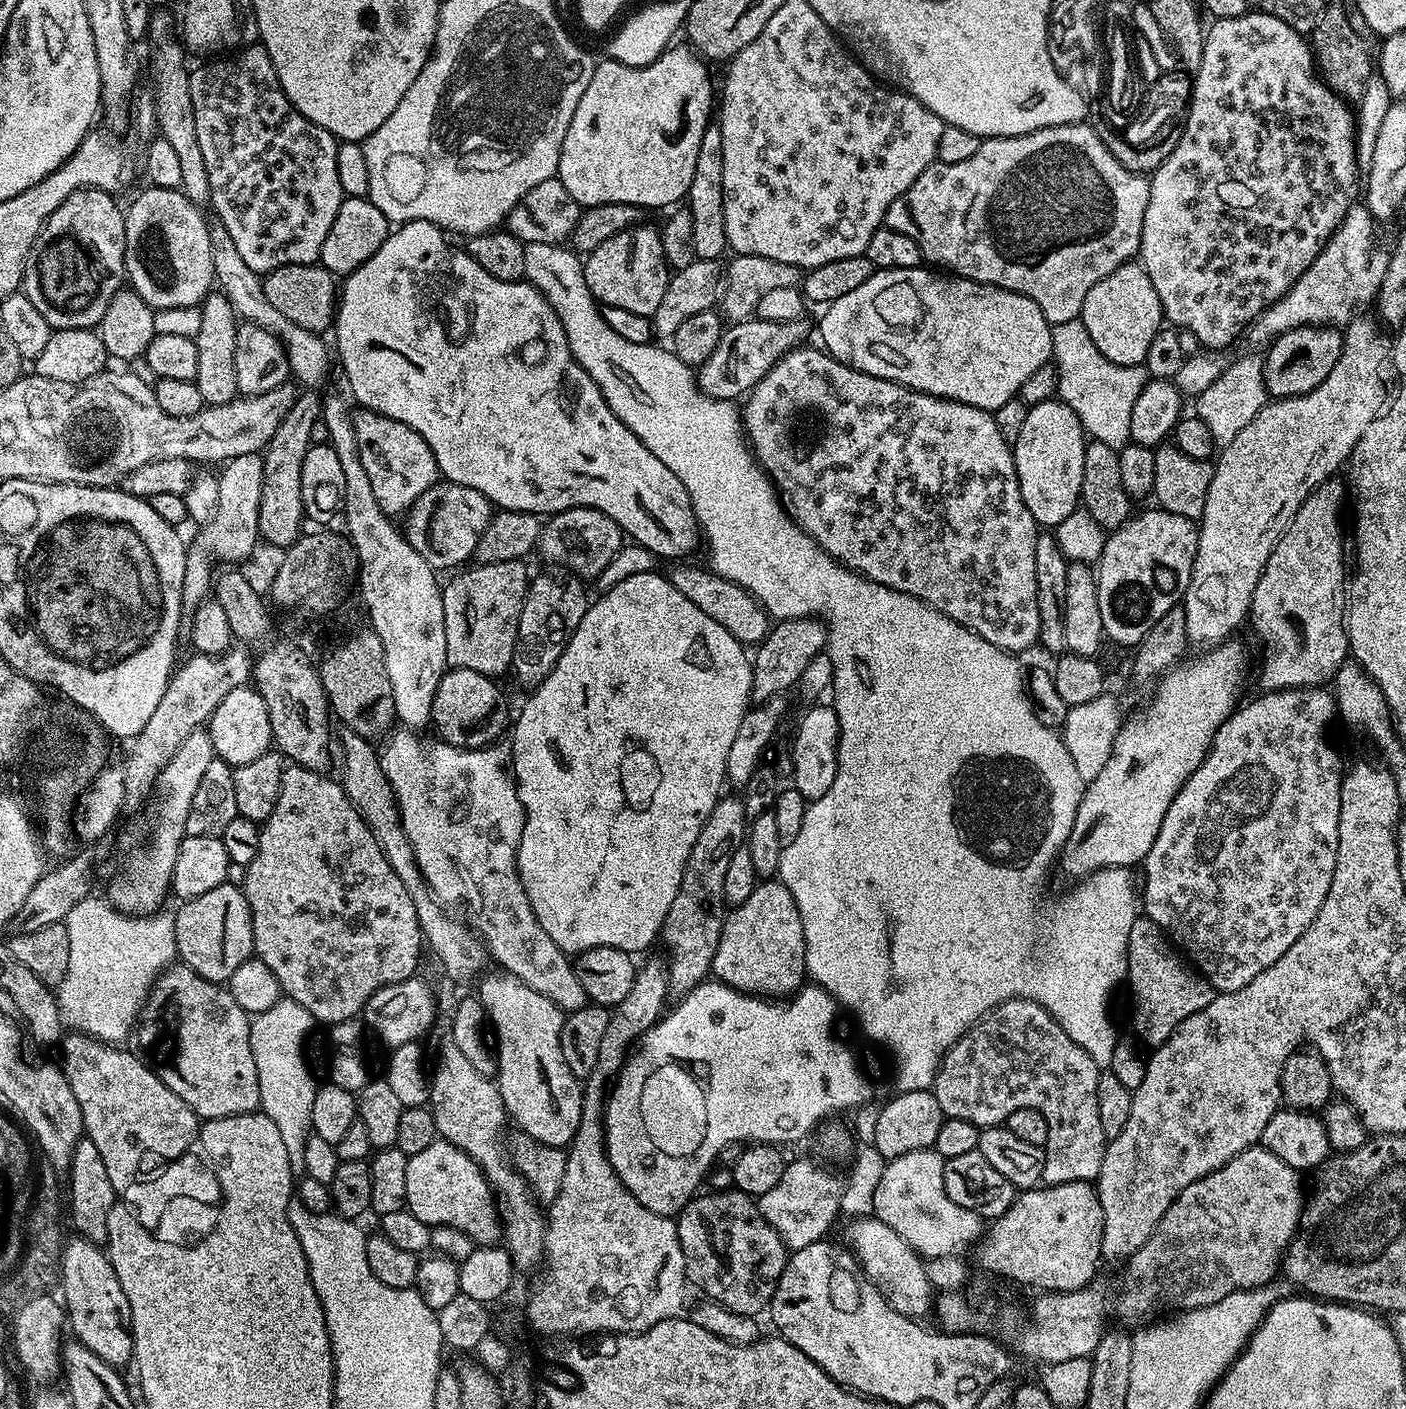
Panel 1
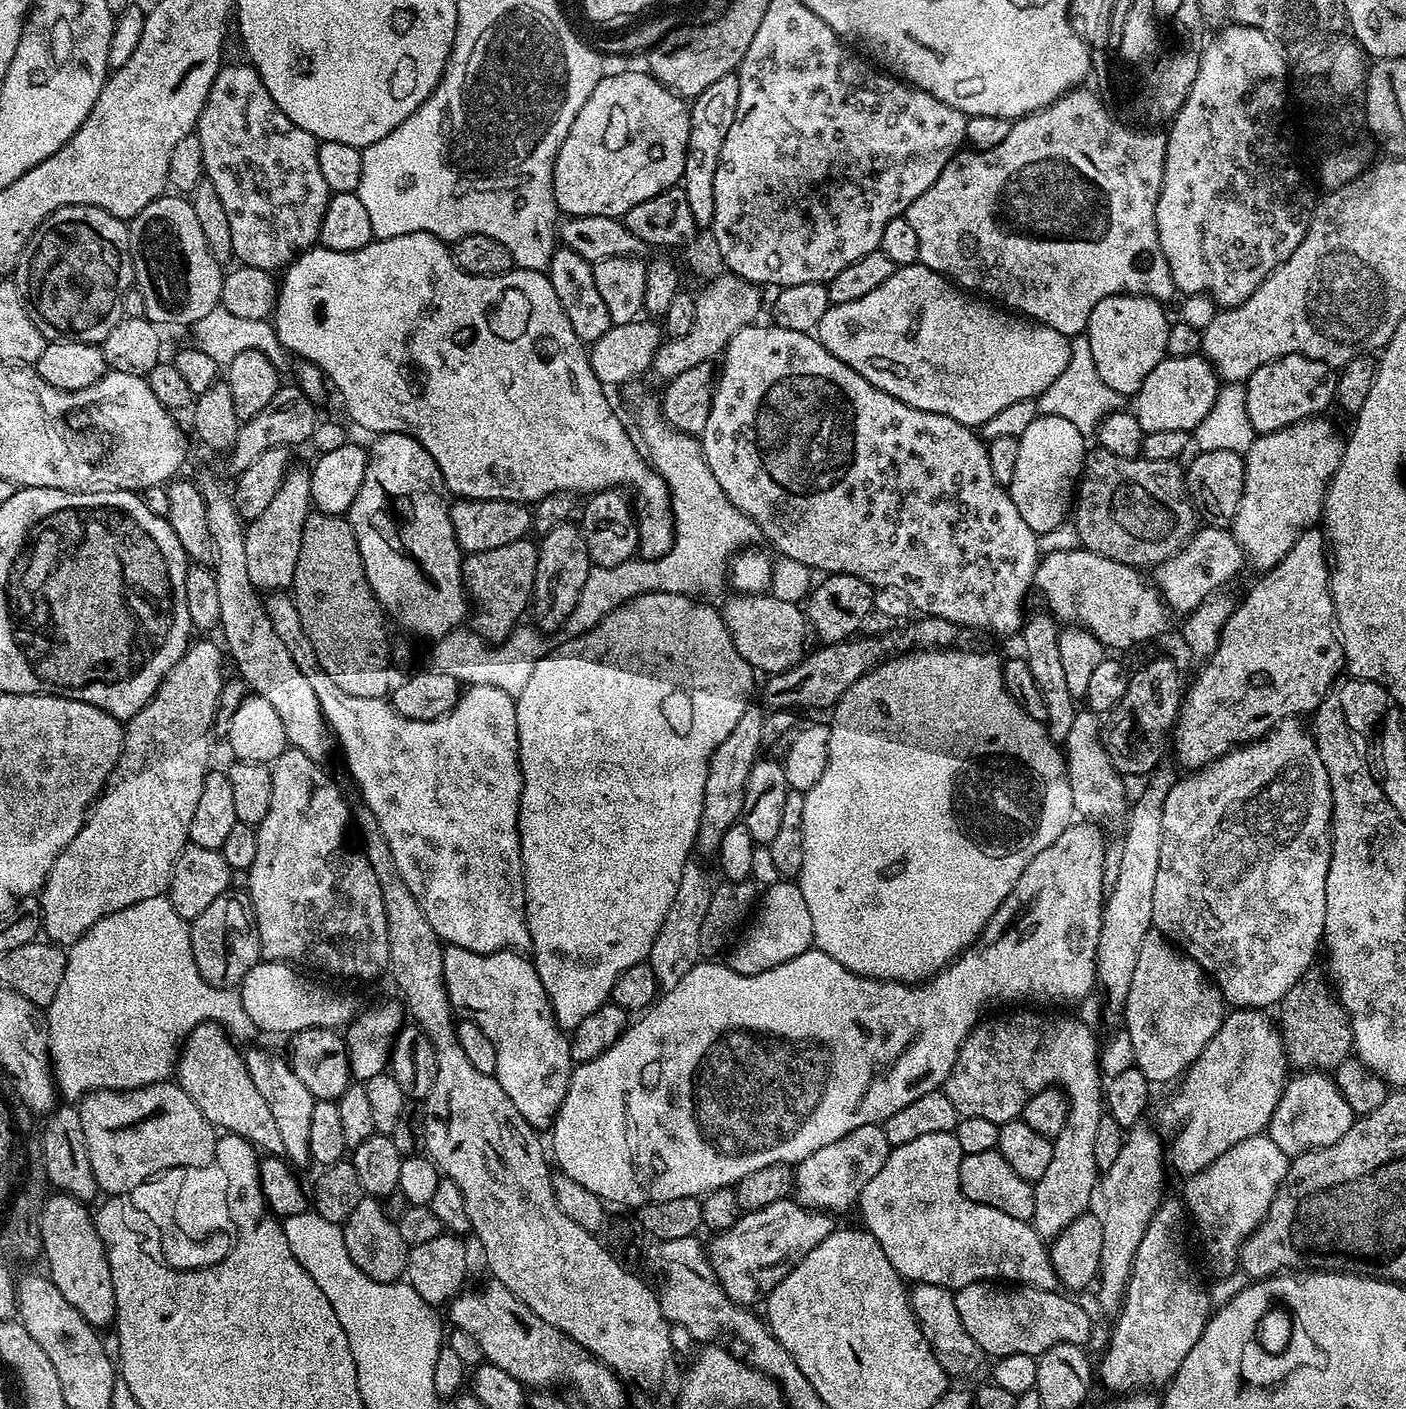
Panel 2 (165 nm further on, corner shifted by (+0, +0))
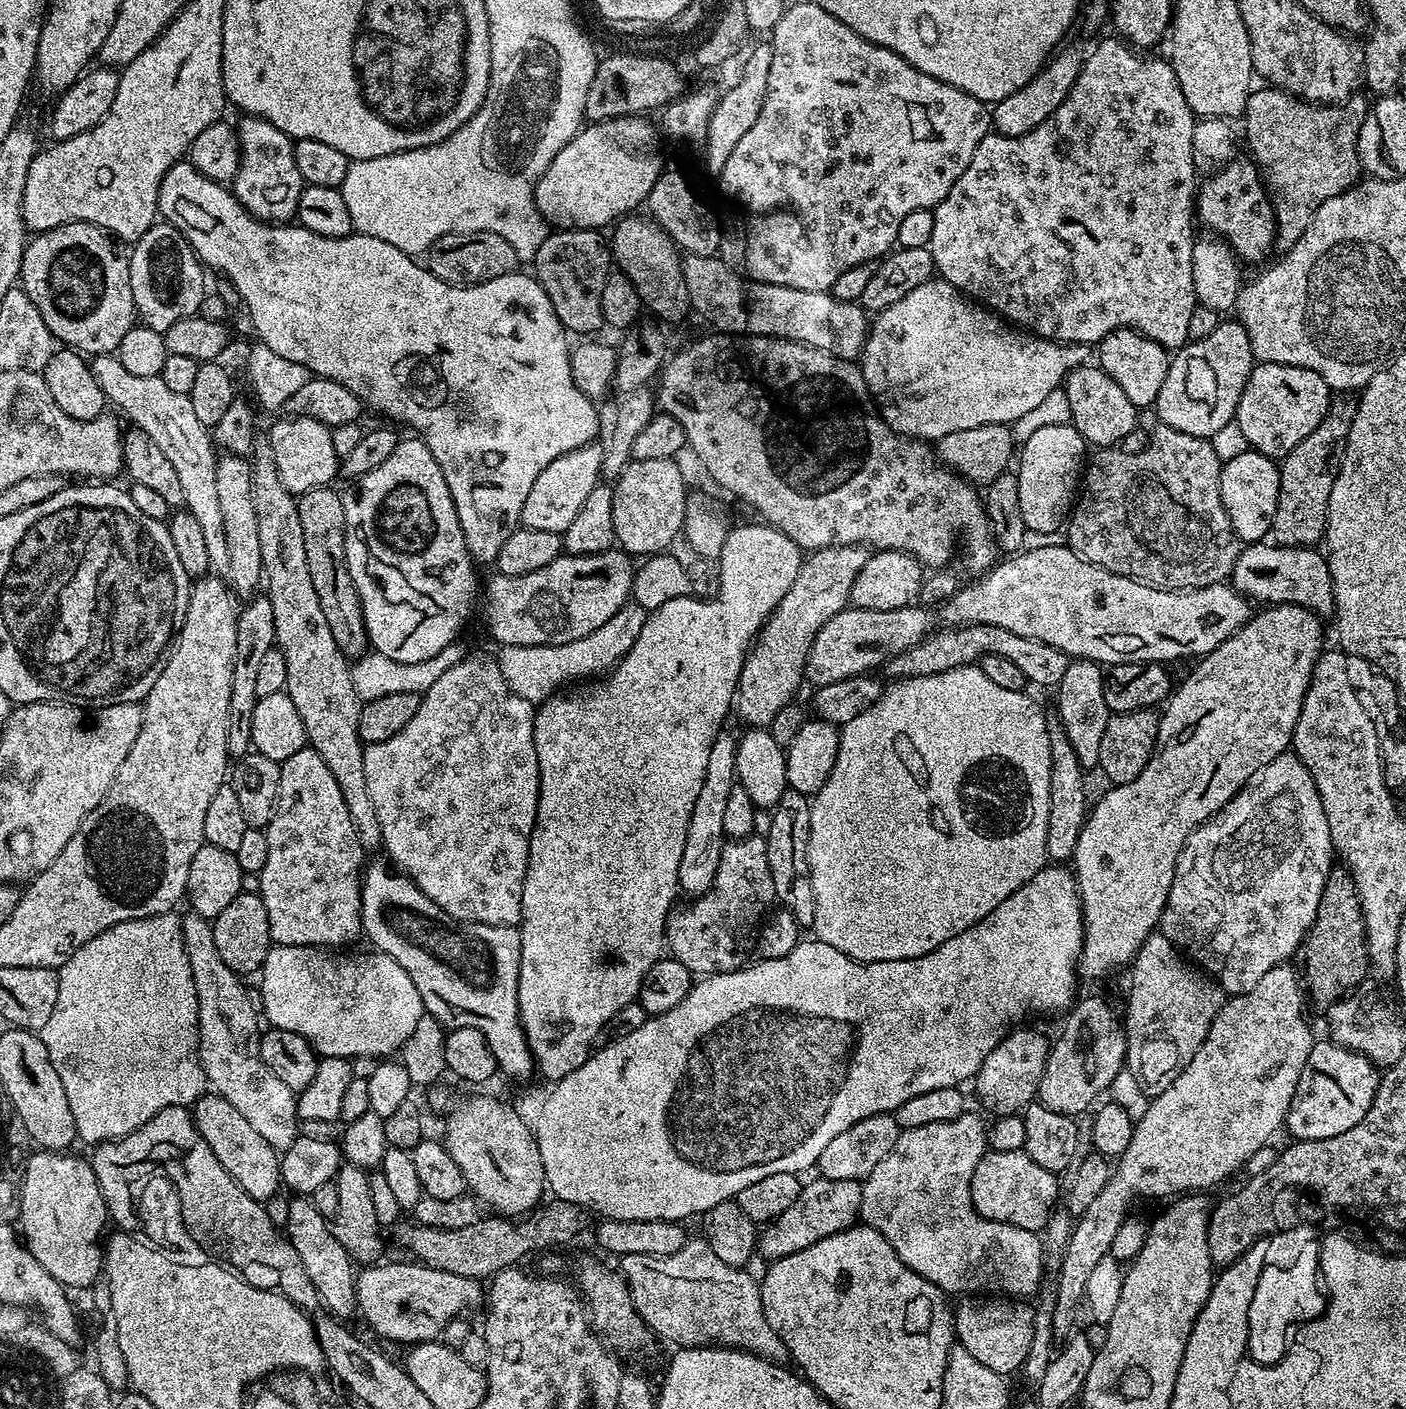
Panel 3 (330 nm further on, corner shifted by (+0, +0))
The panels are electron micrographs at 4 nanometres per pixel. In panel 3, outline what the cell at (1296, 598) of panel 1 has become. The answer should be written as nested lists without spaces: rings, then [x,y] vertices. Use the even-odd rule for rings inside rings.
[[[1273,604],[1261,607],[1261,609],[1261,612],[1259,609],[1233,636],[1226,638],[1226,642],[1222,642],[1222,646],[1218,646],[1210,654],[1199,657],[1195,661],[1196,669],[1181,684],[1179,681],[1175,685],[1172,695],[1168,697],[1159,713],[1160,729],[1156,739],[1156,749],[1152,752],[1150,762],[1146,762],[1142,774],[1138,774],[1138,778],[1134,778],[1134,782],[1109,787],[1107,789],[1109,792],[1097,804],[1095,801],[1091,805],[1088,820],[1082,826],[1082,834],[1078,834],[1078,846],[1074,857],[1076,889],[1080,891],[1080,909],[1084,912],[1084,945],[1080,951],[1078,965],[1079,975],[1083,979],[1085,976],[1088,980],[1096,980],[1099,976],[1104,976],[1107,972],[1122,967],[1123,964],[1124,967],[1131,965],[1132,959],[1138,954],[1140,947],[1146,942],[1146,938],[1150,938],[1152,933],[1160,927],[1160,919],[1168,901],[1170,886],[1174,882],[1178,854],[1182,854],[1182,846],[1190,838],[1192,831],[1199,824],[1204,824],[1211,816],[1215,816],[1217,812],[1223,810],[1242,791],[1250,777],[1258,774],[1258,770],[1262,770],[1267,764],[1274,762],[1274,758],[1283,756],[1289,751],[1312,671],[1320,653],[1326,648],[1324,628],[1320,625],[1323,624],[1321,617],[1310,611],[1309,608],[1303,608],[1297,604]]]

